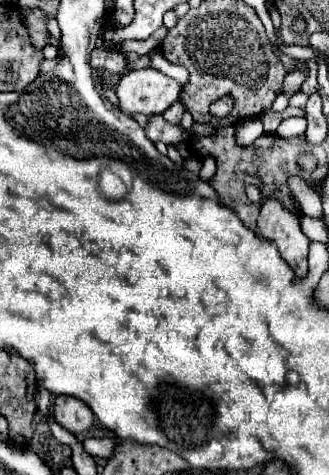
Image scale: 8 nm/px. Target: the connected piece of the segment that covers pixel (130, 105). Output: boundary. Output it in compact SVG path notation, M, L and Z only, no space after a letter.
M155 68L127 72L115 90L119 110L125 114L163 114L173 102L179 100L181 84Z

